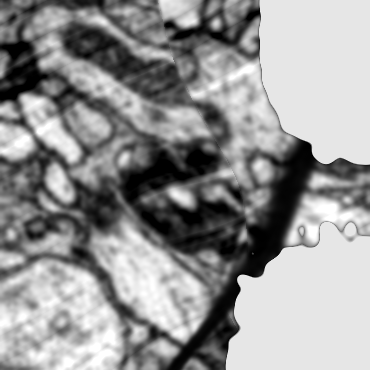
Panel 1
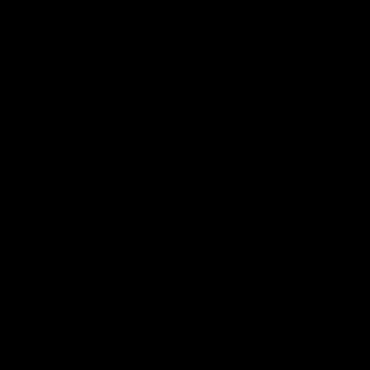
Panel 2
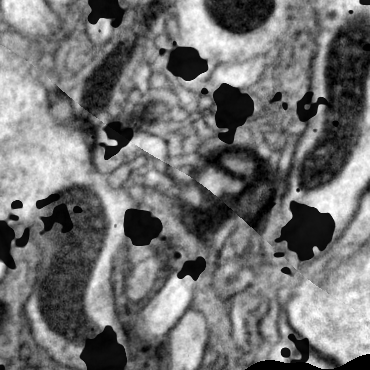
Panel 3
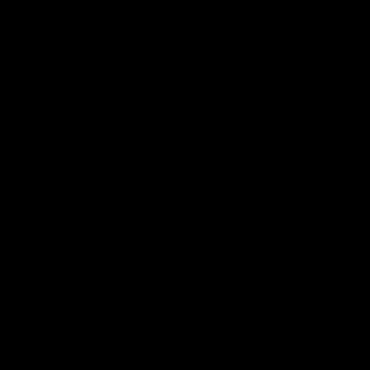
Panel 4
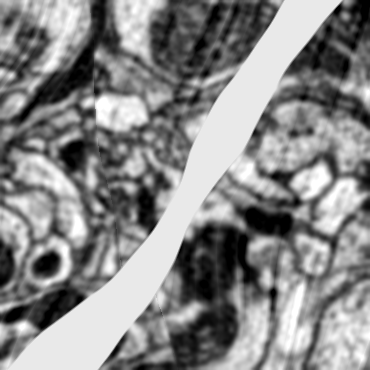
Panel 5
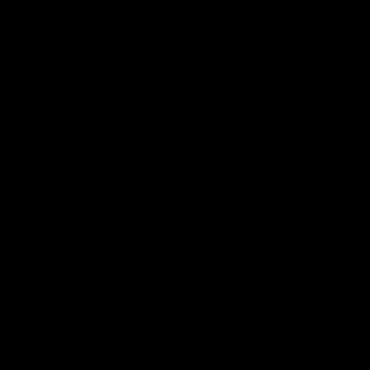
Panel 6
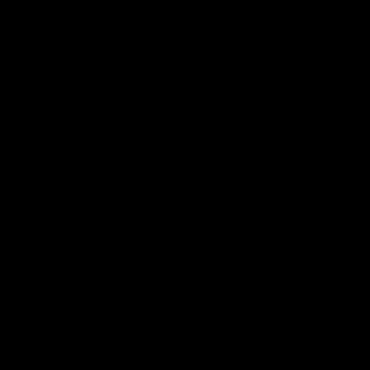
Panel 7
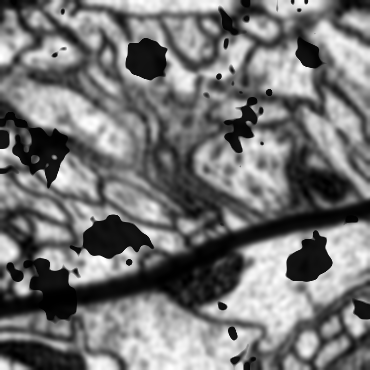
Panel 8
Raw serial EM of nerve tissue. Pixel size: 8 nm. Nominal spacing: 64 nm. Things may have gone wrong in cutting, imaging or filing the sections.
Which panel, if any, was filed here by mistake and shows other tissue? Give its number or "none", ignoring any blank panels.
8

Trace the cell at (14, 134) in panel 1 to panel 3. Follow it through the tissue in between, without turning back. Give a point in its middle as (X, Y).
(187, 345)

